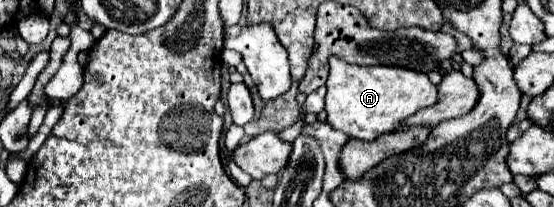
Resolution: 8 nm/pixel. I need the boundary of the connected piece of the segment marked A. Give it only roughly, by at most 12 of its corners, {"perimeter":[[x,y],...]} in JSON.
{"perimeter":[[337,57],[327,121],[373,141],[437,103],[425,73]]}

